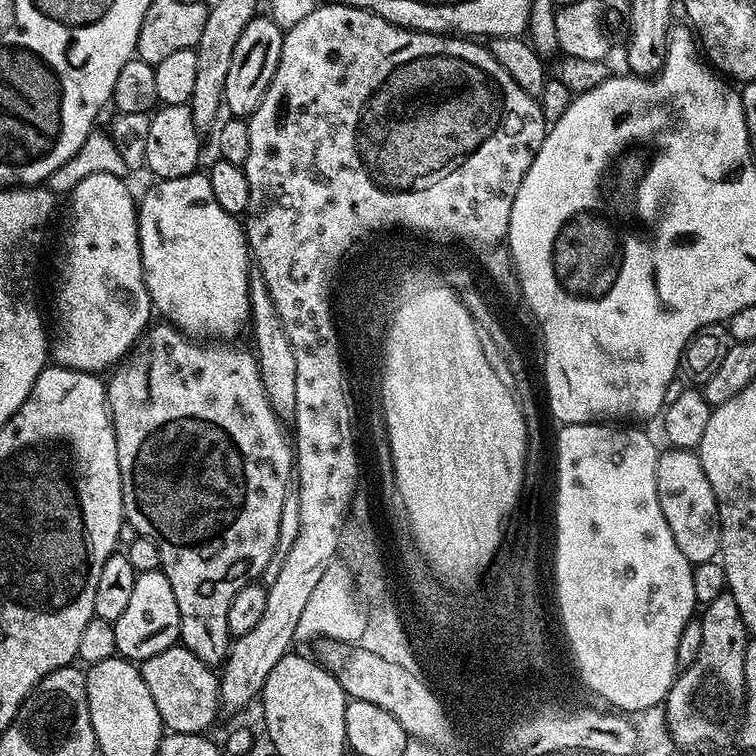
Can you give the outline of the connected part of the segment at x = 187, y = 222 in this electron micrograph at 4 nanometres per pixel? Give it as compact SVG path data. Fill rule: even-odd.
M203 171L173 180L160 180L138 200L138 229L140 257L144 267L144 284L152 300L153 309L160 312L167 323L188 334L196 332L224 332L235 324L249 319L247 299L246 237L237 217L231 216L214 198L210 182Z

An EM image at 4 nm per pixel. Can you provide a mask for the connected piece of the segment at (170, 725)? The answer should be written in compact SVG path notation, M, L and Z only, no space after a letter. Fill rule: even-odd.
M173 646L154 654L139 665L146 690L158 706L165 729L169 733L203 733L216 720L216 711L222 708L220 702L220 681L209 665L183 646ZM213 672L213 673L212 673Z

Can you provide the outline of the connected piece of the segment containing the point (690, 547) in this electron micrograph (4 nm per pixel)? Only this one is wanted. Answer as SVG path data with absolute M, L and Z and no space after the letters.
M661 451L656 461L656 485L670 534L674 534L678 550L682 550L694 566L716 560L720 556L720 521L706 470L702 470L702 462L695 451L667 451Z

